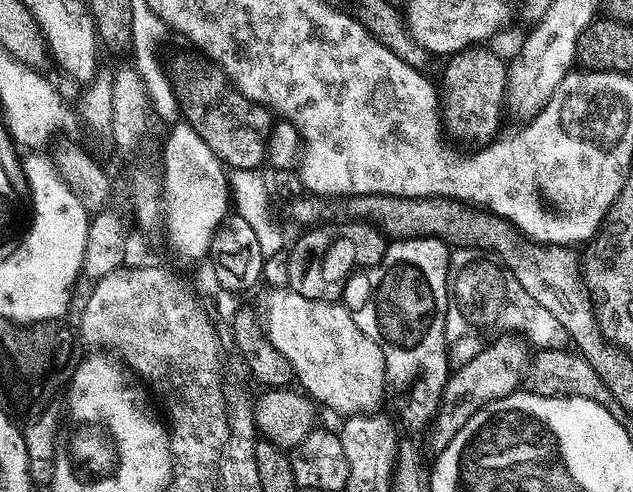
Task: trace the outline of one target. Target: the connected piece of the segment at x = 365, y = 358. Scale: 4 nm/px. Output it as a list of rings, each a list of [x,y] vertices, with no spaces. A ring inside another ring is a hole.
[[[284,287],[272,289],[264,297],[262,329],[270,344],[291,363],[299,388],[323,408],[325,405],[336,413],[344,413],[343,415],[369,413],[381,408],[380,400],[384,397],[384,389],[386,390],[384,356],[374,339],[362,335],[347,304],[306,299],[301,293],[293,293]]]

